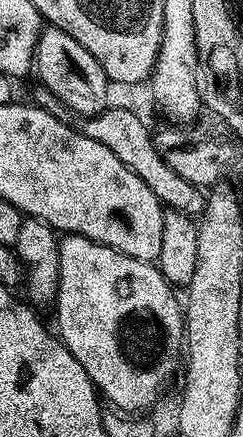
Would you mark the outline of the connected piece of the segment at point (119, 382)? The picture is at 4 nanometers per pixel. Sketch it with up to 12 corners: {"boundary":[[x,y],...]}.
{"boundary":[[59,243],[58,336],[102,400],[143,415],[185,349],[152,262]]}

